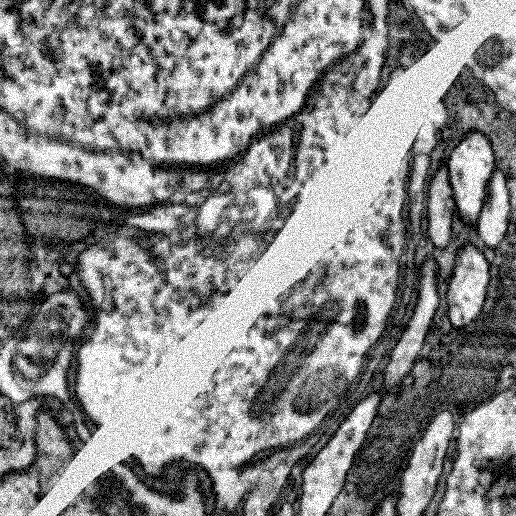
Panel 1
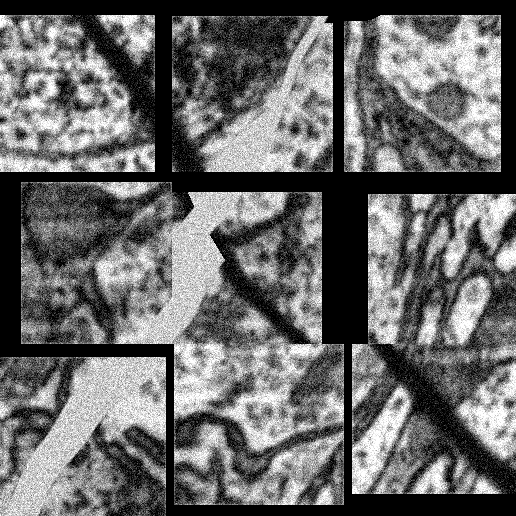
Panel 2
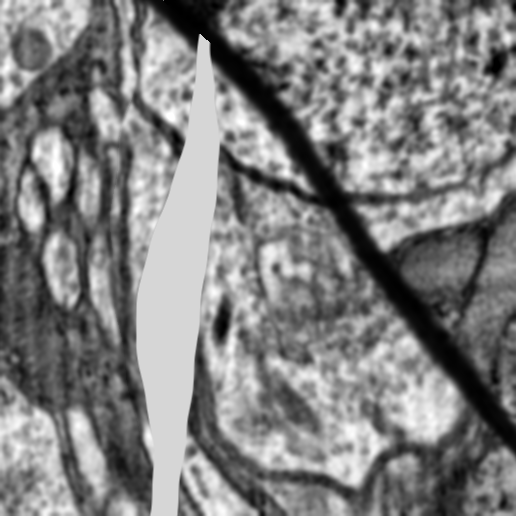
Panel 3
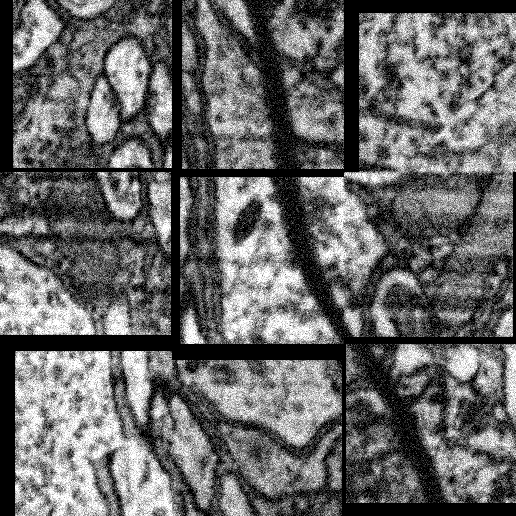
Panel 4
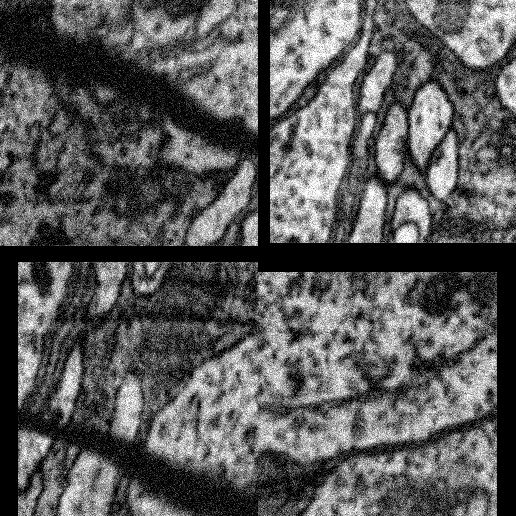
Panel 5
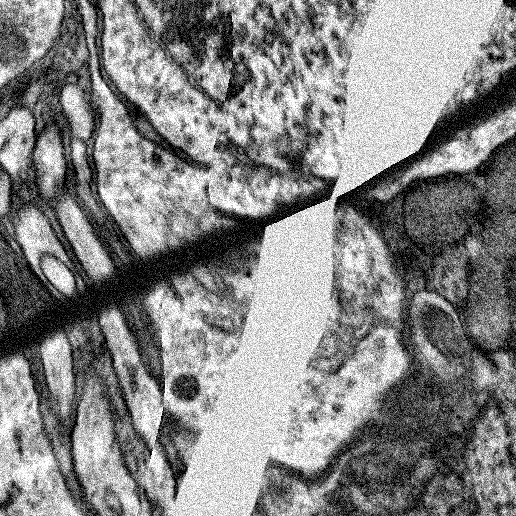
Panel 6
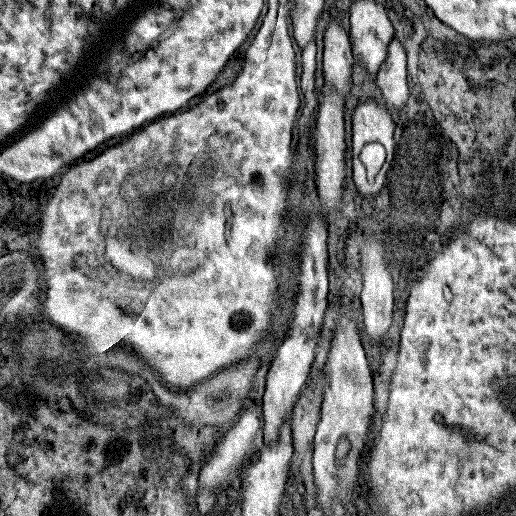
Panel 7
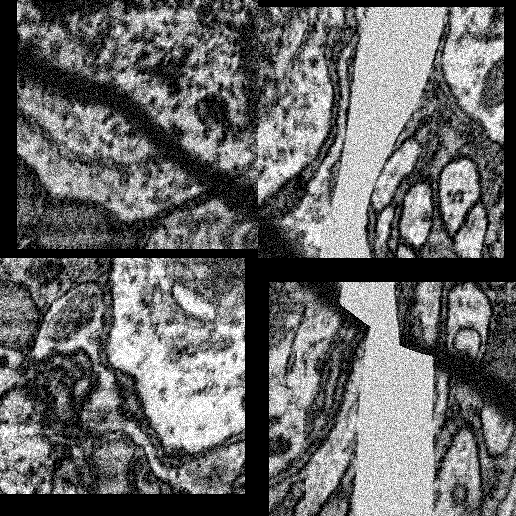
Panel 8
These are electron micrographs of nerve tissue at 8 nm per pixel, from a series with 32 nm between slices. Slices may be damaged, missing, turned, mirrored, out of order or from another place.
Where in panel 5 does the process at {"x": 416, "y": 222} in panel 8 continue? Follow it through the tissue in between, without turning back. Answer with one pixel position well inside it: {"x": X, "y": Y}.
{"x": 391, "y": 147}

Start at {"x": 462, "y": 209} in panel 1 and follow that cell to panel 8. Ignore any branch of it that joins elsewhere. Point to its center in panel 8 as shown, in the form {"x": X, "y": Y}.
{"x": 460, "y": 191}

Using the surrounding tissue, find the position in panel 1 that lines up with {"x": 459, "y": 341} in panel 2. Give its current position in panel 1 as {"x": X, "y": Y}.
{"x": 466, "y": 309}

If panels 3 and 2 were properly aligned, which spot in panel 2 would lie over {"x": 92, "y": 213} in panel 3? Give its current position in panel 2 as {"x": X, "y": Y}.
{"x": 451, "y": 254}

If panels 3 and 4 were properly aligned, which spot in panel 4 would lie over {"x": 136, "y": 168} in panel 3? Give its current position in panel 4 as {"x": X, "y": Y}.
{"x": 211, "y": 70}

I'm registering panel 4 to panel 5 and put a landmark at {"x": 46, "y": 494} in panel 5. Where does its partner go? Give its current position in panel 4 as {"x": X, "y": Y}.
{"x": 176, "y": 508}

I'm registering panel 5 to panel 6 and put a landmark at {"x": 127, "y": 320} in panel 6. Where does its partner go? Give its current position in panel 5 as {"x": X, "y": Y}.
{"x": 58, "y": 372}

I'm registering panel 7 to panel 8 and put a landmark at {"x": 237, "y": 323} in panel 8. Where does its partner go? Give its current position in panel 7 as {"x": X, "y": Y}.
{"x": 195, "y": 244}

